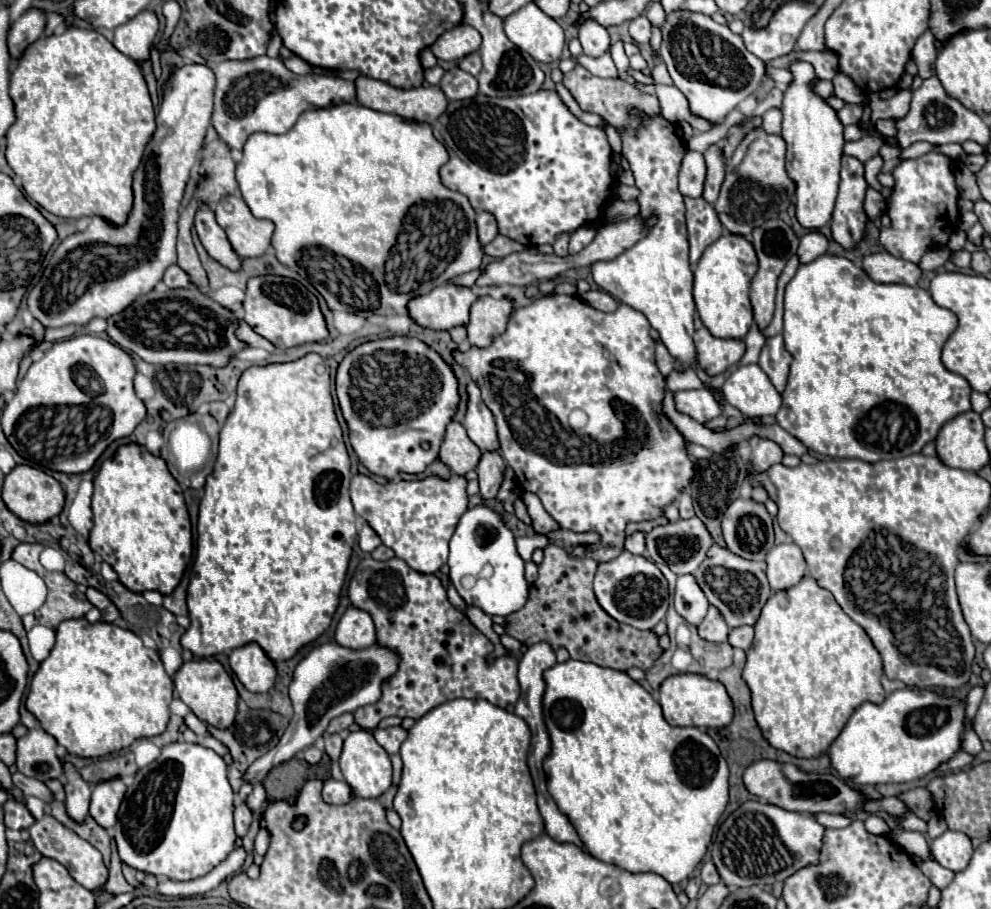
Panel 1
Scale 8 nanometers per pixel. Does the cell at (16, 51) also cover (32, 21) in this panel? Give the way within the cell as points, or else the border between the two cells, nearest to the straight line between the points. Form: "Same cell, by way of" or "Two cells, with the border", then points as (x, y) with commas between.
Same cell, by way of (15, 32)

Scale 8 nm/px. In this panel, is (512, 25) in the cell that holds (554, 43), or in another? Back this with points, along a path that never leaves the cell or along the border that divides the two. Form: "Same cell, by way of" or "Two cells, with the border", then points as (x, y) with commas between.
Same cell, by way of (533, 36)

